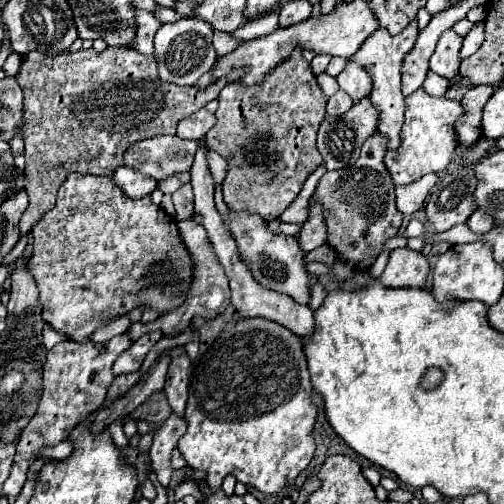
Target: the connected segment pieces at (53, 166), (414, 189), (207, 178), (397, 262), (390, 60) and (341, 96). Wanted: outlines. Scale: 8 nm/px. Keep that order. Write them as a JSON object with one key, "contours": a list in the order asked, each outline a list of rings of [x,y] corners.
{"contours":[[[[107,46],[103,52],[95,48],[79,50],[73,54],[59,54],[59,56],[43,56],[41,52],[33,50],[23,58],[21,70],[17,74],[17,84],[23,90],[23,104],[25,104],[25,190],[29,196],[29,206],[21,218],[21,234],[29,234],[31,226],[39,216],[49,212],[55,204],[59,184],[71,174],[99,174],[111,176],[117,166],[123,164],[123,152],[139,140],[153,138],[157,134],[175,134],[177,122],[185,116],[191,116],[207,102],[215,100],[221,88],[233,80],[243,78],[249,72],[247,66],[231,70],[227,76],[211,82],[207,88],[197,86],[175,86],[161,82],[157,76],[157,64],[153,54],[141,54],[133,48],[117,48]]],[[[425,174],[423,178],[407,184],[407,186],[397,186],[395,194],[397,194],[397,210],[401,214],[413,214],[417,210],[423,208],[423,200],[427,196],[427,192],[431,190],[431,186],[437,182],[435,174]]],[[[203,140],[199,146],[199,152],[195,154],[195,162],[191,168],[191,186],[195,192],[195,214],[201,216],[201,224],[207,230],[207,238],[215,250],[215,254],[219,256],[221,266],[225,268],[225,274],[229,278],[229,286],[231,286],[231,302],[235,306],[235,310],[243,316],[243,318],[251,318],[251,316],[263,316],[267,320],[279,322],[285,328],[289,328],[293,334],[297,336],[305,336],[313,332],[313,310],[309,306],[303,304],[295,304],[295,300],[291,296],[273,292],[263,288],[261,284],[257,284],[251,276],[251,272],[247,270],[247,266],[243,264],[243,260],[237,256],[237,244],[233,240],[233,236],[229,234],[229,230],[225,228],[221,214],[217,212],[215,204],[213,204],[213,176],[207,168],[207,160],[205,160],[205,148],[203,148]]],[[[409,248],[391,250],[385,272],[379,276],[383,286],[389,288],[407,288],[407,286],[425,286],[429,274],[429,264],[421,252]]],[[[411,20],[411,24],[407,24],[407,28],[403,28],[397,36],[391,36],[385,28],[379,28],[363,42],[359,52],[353,56],[353,60],[365,64],[365,68],[373,76],[371,102],[379,110],[379,130],[389,138],[389,148],[399,146],[399,128],[403,124],[403,112],[405,112],[405,96],[401,92],[401,62],[403,56],[413,48],[417,32],[419,32],[417,20]]],[[[337,90],[329,100],[327,100],[327,114],[329,116],[343,116],[347,108],[351,108],[353,100],[347,96],[347,92]]]]}

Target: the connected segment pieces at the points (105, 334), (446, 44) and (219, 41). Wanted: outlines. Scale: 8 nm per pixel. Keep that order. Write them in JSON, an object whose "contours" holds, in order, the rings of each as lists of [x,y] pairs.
{"contours":[[[[117,318],[117,320],[111,320],[109,324],[101,326],[99,330],[95,330],[91,334],[91,340],[93,342],[105,342],[105,340],[117,336],[117,334],[123,334],[127,328],[129,328],[129,320],[127,318]]],[[[447,30],[441,34],[437,48],[429,60],[431,70],[439,76],[445,78],[455,78],[457,76],[457,68],[459,68],[459,50],[461,50],[461,42],[463,38],[459,34],[455,34],[453,30]]],[[[215,32],[213,34],[213,46],[217,50],[219,56],[225,56],[225,54],[231,54],[235,48],[239,48],[245,40],[239,40],[227,32]]]]}

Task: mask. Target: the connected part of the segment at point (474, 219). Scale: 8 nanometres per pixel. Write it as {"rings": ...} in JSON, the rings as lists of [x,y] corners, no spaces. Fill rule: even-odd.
{"rings":[[[473,212],[473,216],[469,216],[469,220],[465,222],[475,234],[487,234],[493,228],[493,220],[487,218],[483,212]]]}

